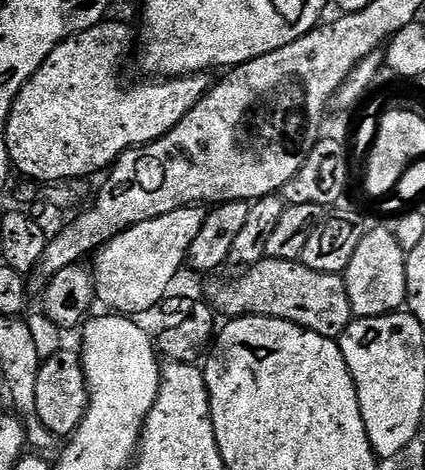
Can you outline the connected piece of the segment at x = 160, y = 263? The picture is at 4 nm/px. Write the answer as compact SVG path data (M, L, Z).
M192 205L138 222L129 230L110 239L94 254L91 263L96 300L108 310L128 317L140 317L170 294L170 287L180 269L184 268L189 246L207 220L208 210Z

